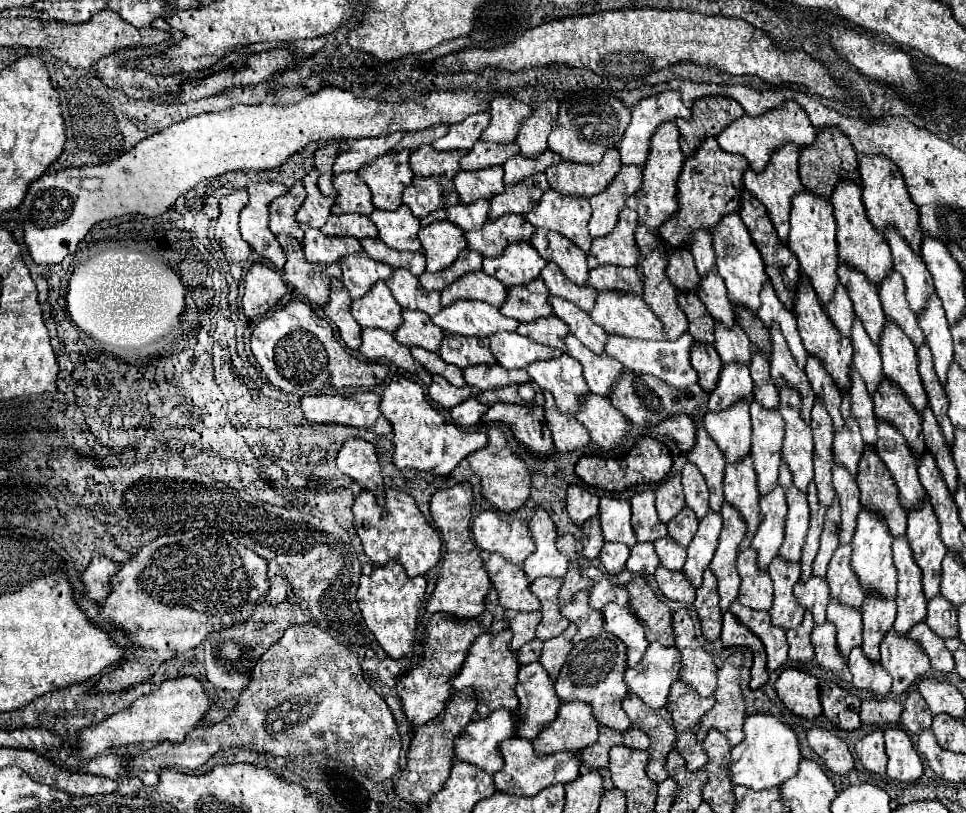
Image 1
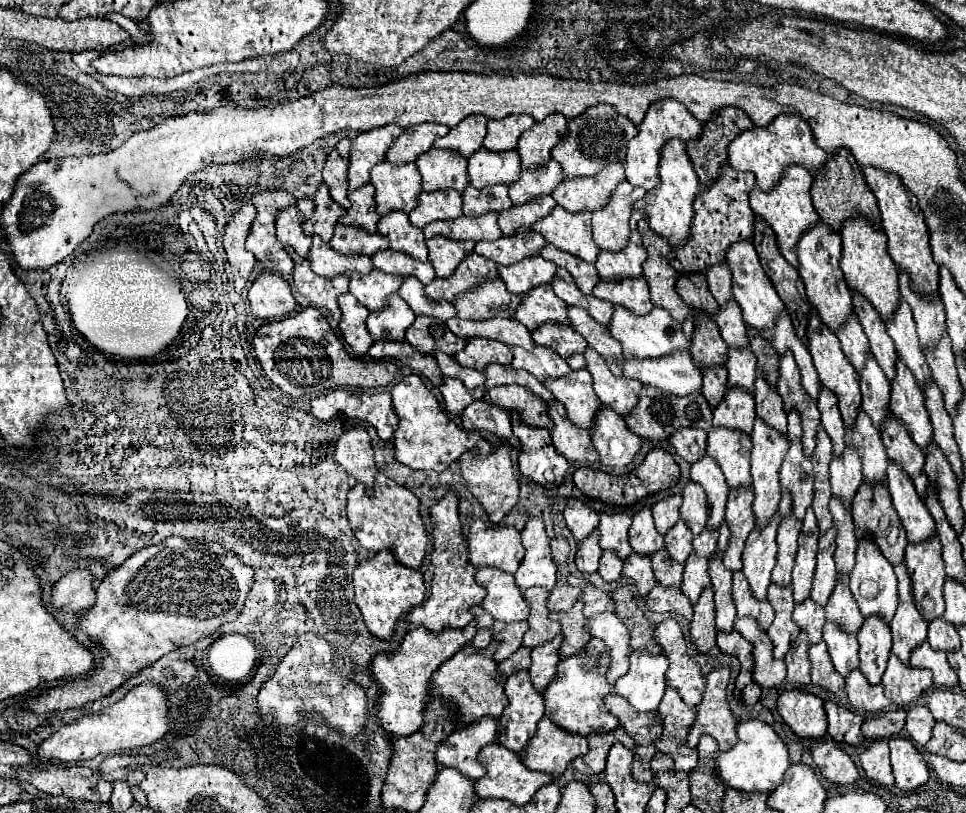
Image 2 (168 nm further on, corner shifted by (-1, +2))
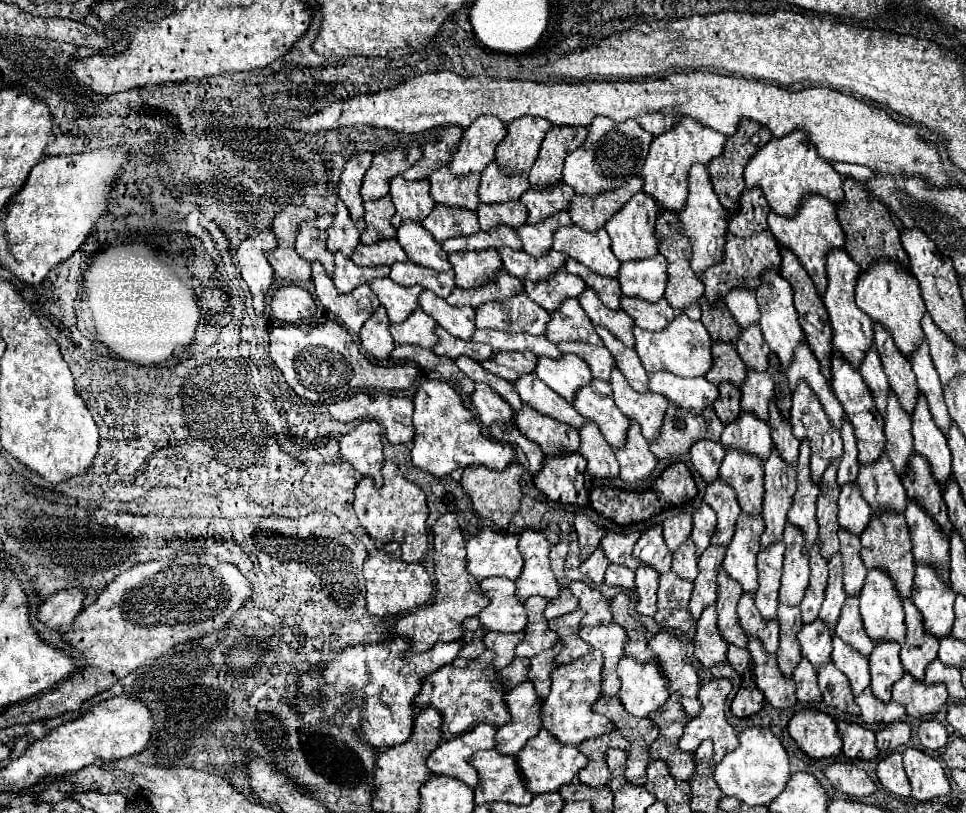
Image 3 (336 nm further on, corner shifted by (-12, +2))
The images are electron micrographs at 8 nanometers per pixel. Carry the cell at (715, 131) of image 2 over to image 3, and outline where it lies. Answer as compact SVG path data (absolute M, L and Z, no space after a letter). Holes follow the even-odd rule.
M741 120L739 126L737 126L737 132L727 140L725 148L723 148L723 156L717 156L715 160L711 160L711 164L707 166L709 168L709 176L711 176L711 182L713 182L713 190L719 198L719 202L729 210L737 210L739 206L739 196L743 194L745 190L745 180L743 180L743 170L749 162L749 158L761 148L765 146L769 140L773 138L773 134L769 132L767 126L755 122L755 120Z

